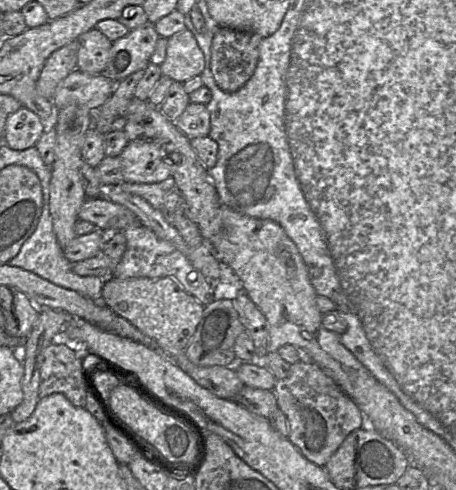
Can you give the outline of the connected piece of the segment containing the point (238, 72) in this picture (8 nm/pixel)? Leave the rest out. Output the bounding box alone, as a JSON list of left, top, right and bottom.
[210,27,263,92]

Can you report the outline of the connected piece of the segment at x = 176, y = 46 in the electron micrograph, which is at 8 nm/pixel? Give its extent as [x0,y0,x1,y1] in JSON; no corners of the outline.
[160,28,204,83]

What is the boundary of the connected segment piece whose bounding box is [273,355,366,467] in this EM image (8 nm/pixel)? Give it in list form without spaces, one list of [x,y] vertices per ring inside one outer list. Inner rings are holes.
[[[301,355],[301,361],[291,364],[286,378],[278,379],[273,389],[278,408],[288,420],[288,439],[312,463],[324,467],[330,457],[353,431],[366,425],[366,420],[355,402],[348,397],[320,367]]]

